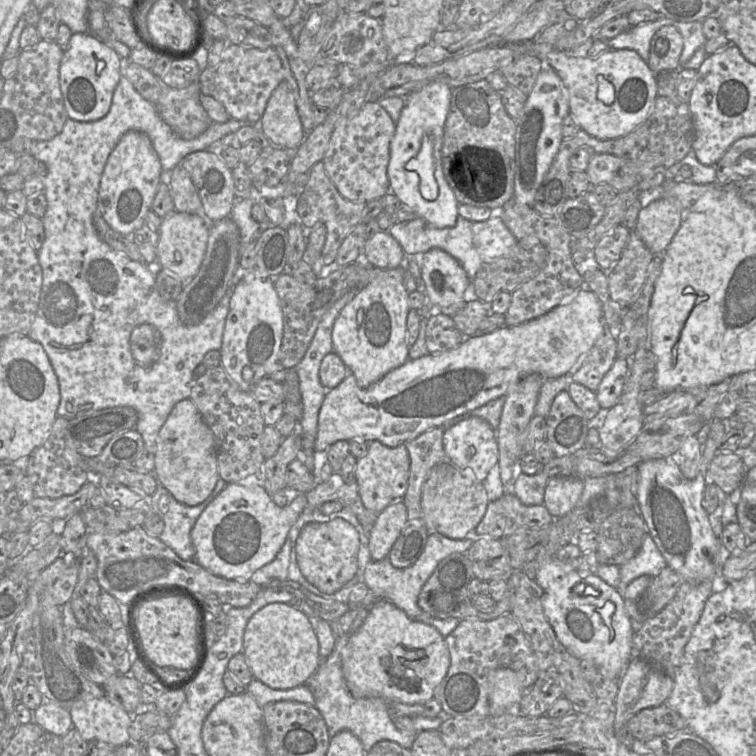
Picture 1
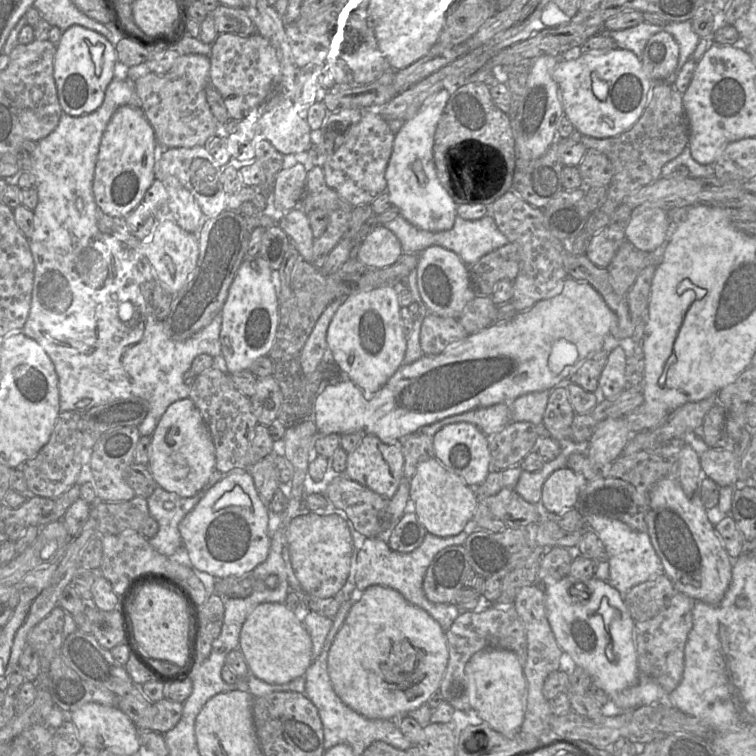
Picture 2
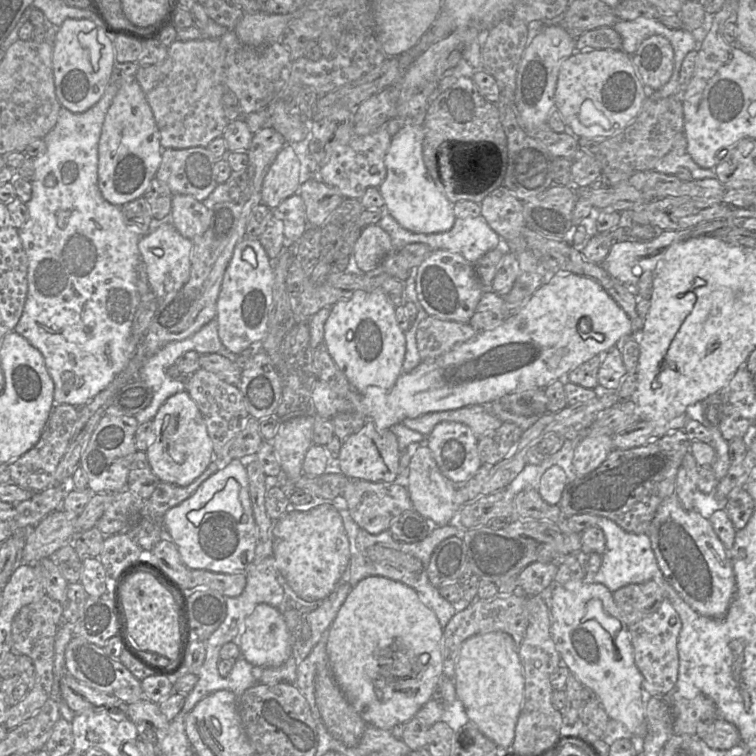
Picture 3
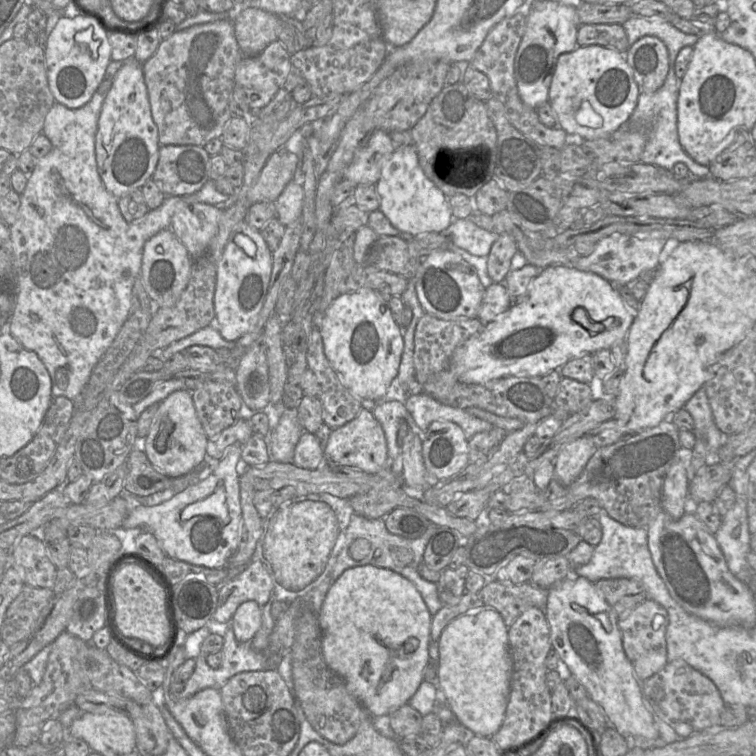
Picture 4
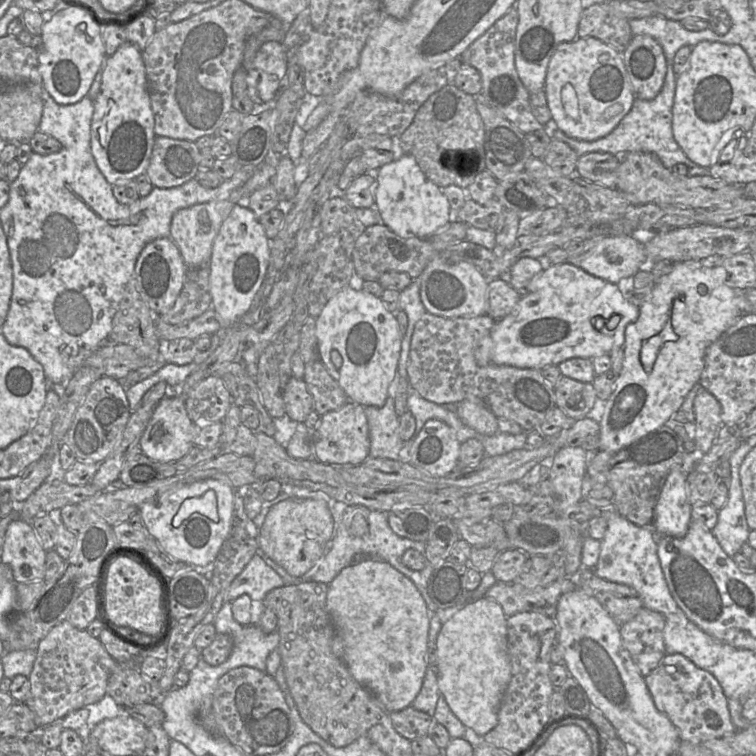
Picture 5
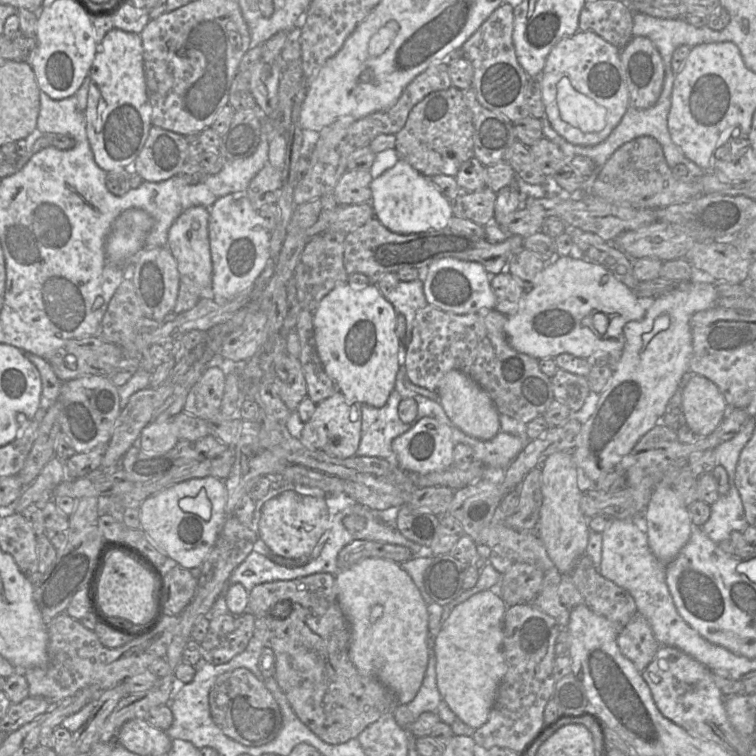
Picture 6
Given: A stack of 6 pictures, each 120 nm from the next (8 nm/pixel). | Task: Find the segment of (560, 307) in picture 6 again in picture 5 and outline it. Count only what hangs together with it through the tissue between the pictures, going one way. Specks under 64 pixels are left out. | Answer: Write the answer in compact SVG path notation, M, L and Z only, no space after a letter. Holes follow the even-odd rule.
M570 263L546 265L530 283L530 291L522 296L516 307L504 318L497 320L491 329L493 340L491 363L518 368L542 369L548 365L559 365L570 358L587 358L611 353L624 348L626 326L637 320L639 307L628 302L617 284L595 277ZM613 314L619 314L621 321L613 330L597 330L592 325L592 318L599 316L605 321Z

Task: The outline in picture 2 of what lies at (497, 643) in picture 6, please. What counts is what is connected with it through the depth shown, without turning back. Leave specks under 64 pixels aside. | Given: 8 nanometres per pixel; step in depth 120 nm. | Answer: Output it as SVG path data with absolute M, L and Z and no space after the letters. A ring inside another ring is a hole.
M485 648L471 656L465 666L471 708L492 729L507 738L520 731L527 706L527 681L518 656L510 650Z

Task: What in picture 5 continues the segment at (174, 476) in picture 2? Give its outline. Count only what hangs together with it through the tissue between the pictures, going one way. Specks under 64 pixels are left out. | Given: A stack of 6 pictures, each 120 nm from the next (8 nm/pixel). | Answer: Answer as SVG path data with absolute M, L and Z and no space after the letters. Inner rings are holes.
M164 397L154 408L152 417L140 438L139 447L153 461L162 463L177 461L194 446L194 426L186 410L185 397Z

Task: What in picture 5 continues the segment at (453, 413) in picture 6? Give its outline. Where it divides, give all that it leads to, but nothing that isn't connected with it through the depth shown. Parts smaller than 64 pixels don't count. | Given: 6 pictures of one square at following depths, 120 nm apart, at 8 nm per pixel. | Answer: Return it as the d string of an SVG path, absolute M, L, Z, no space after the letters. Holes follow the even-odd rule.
M463 400L456 405L456 414L469 427L480 434L492 436L499 432L498 418L479 402Z

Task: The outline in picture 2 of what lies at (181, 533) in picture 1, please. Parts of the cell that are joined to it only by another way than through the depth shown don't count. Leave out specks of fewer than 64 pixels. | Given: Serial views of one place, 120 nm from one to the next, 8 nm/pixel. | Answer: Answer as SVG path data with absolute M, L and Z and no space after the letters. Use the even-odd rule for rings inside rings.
M215 469L204 487L192 497L180 497L157 486L147 498L149 515L157 521L159 527L157 534L148 539L149 544L160 554L178 554L183 548L179 523L224 476L225 473Z

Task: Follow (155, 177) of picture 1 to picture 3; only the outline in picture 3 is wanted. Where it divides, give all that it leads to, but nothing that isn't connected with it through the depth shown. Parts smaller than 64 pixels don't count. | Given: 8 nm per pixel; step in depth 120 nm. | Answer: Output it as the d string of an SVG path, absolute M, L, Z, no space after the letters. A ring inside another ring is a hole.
M136 79L122 84L106 113L98 144L98 187L103 198L110 204L121 207L142 197L160 166L162 150L160 132L140 84Z

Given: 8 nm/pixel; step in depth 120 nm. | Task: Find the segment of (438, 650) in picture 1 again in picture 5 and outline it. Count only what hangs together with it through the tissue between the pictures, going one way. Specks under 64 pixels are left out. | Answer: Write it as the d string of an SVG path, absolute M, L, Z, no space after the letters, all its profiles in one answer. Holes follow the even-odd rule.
M369 558L343 568L328 584L327 611L335 628L333 653L388 713L411 706L427 670L431 612L414 582L389 563Z

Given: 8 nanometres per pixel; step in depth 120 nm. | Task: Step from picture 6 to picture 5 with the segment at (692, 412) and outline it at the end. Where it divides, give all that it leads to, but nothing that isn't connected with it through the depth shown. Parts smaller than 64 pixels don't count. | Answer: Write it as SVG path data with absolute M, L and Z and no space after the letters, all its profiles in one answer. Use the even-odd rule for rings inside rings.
M701 386L694 403L695 445L694 452L686 452L681 469L686 474L694 470L698 459L706 454L716 441L721 421L721 406L718 400Z

